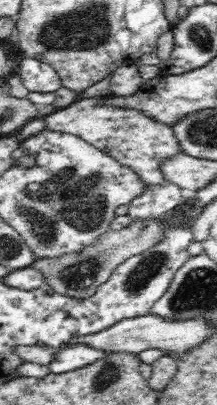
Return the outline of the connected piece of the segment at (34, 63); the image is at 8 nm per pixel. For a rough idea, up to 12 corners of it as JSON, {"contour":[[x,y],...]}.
{"contour":[[39,59],[16,64],[29,92],[56,92],[57,71]]}

